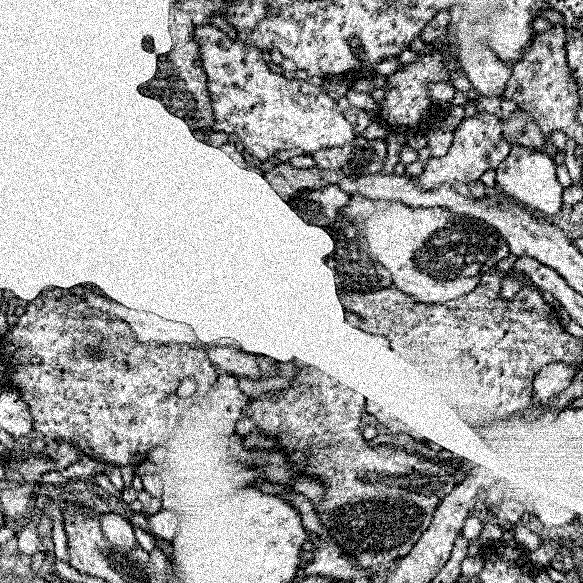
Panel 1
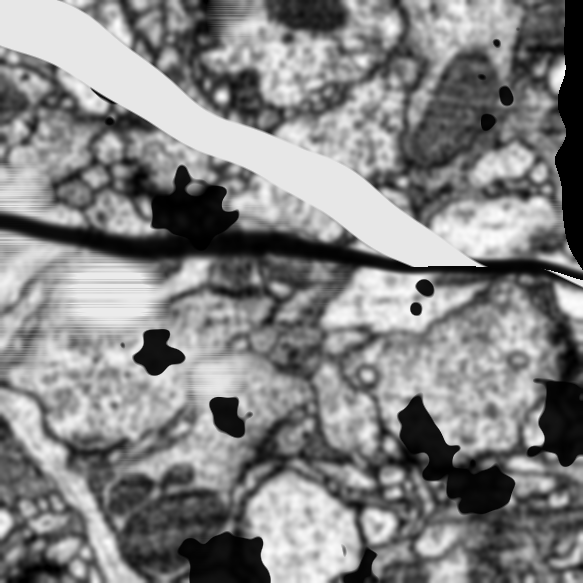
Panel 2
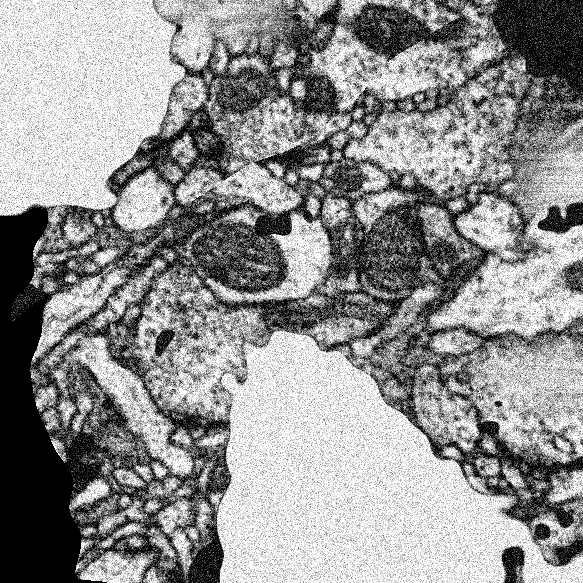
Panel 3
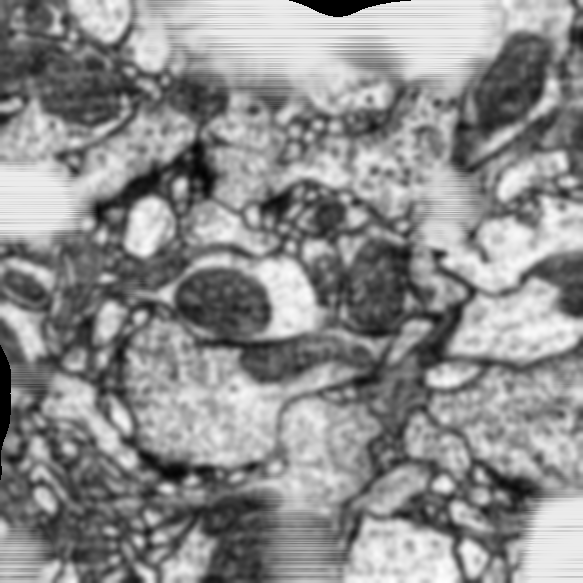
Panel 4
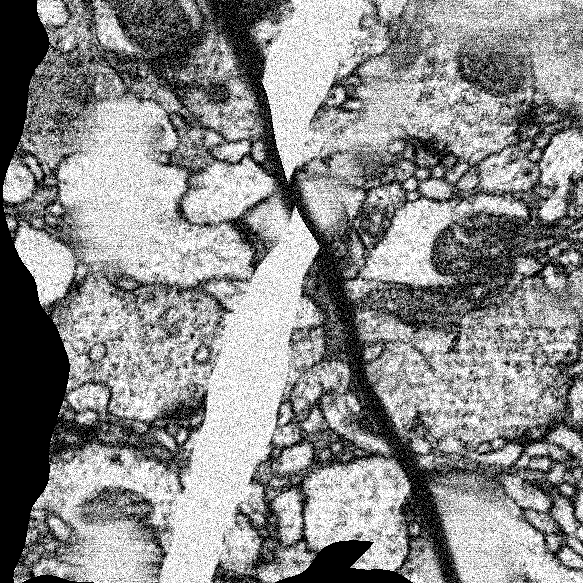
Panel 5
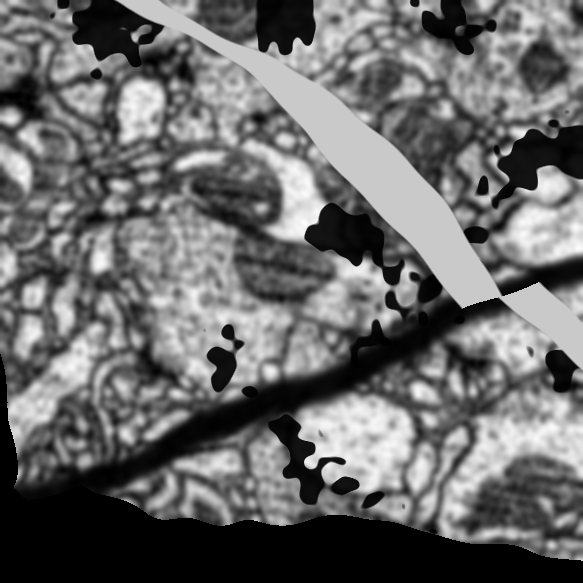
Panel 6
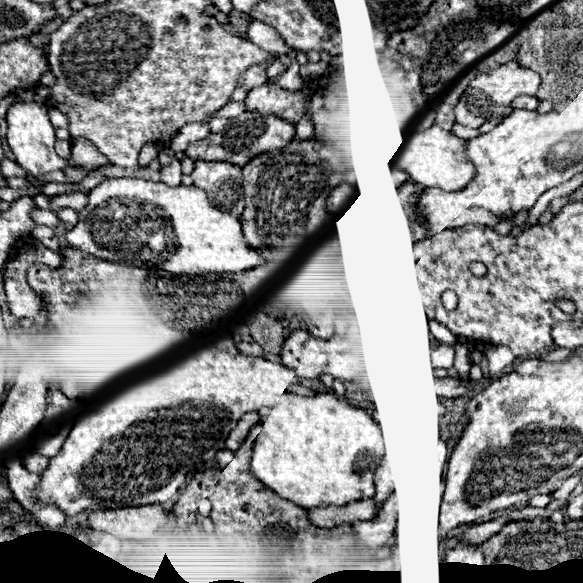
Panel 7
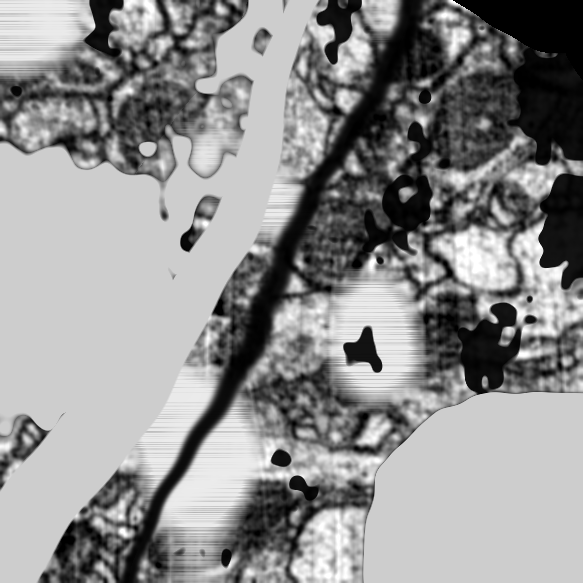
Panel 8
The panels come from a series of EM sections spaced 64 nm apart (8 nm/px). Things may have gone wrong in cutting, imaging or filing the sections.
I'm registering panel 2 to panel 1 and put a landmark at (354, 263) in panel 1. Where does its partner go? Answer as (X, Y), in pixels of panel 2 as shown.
(233, 267)

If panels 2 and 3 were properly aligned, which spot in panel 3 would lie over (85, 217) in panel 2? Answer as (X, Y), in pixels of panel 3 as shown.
(169, 189)

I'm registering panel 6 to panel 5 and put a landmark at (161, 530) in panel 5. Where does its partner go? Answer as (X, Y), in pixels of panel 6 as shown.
(493, 498)

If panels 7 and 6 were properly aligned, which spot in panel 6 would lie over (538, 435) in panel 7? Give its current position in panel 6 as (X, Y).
(542, 473)

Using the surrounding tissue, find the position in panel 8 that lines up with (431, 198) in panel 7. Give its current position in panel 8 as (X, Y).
(466, 297)

